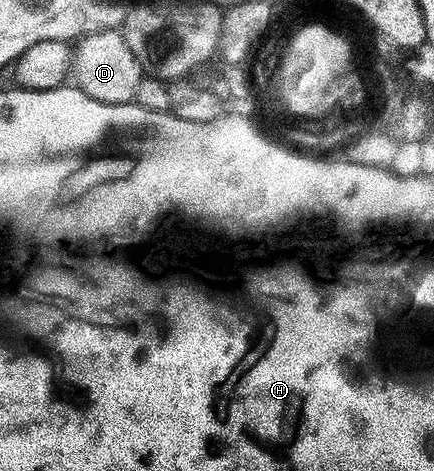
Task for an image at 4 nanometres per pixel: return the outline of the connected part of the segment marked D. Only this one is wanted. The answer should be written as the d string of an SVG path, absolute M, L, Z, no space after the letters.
M120 29L88 34L76 43L71 78L77 89L87 96L107 104L133 102L135 88L139 88L139 80L142 77L139 60L135 60L135 52L127 48L127 40Z

